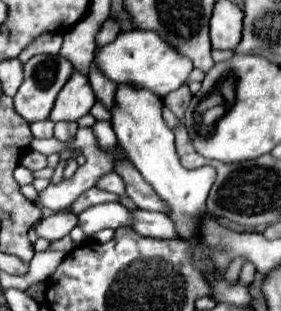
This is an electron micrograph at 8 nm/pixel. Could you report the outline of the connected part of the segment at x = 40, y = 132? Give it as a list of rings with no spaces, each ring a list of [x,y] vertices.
[[[44,119],[44,121],[36,121],[36,123],[32,123],[30,125],[30,131],[32,131],[32,135],[34,137],[38,137],[38,139],[50,139],[54,133],[54,123],[50,121],[50,119]]]

